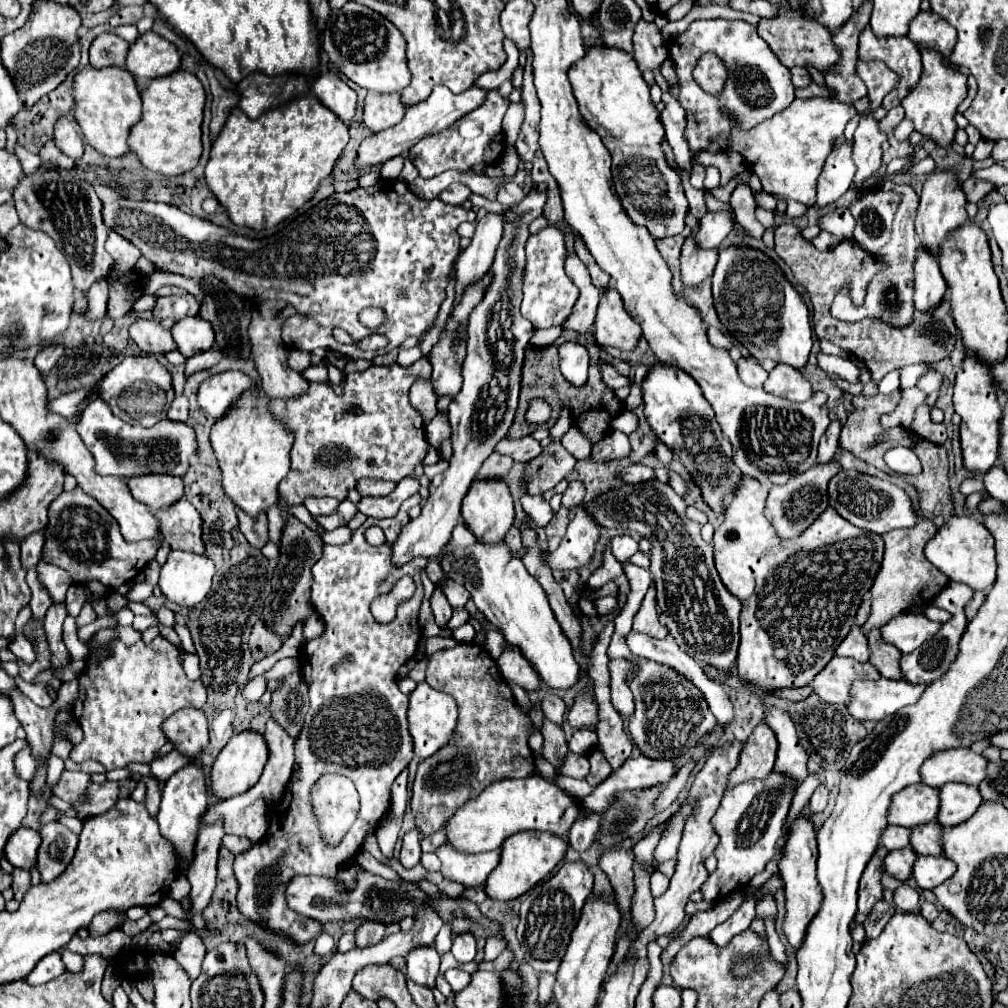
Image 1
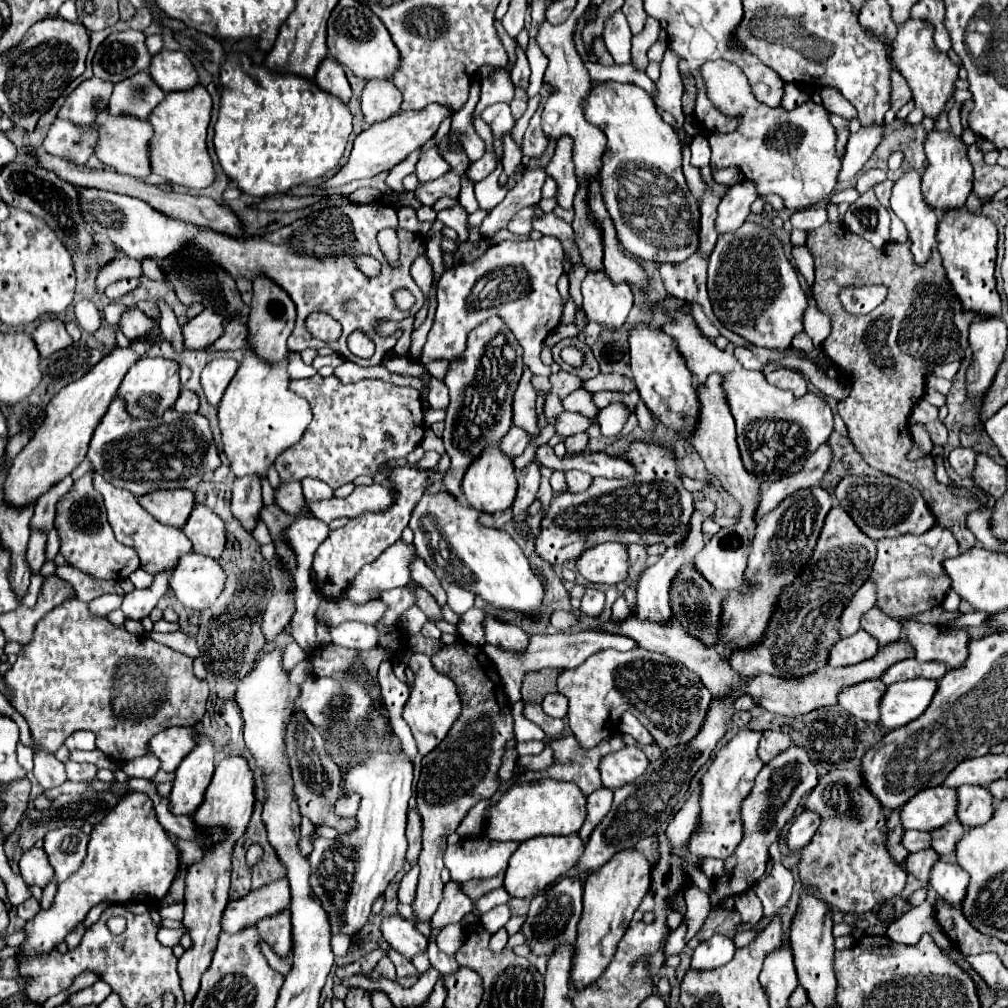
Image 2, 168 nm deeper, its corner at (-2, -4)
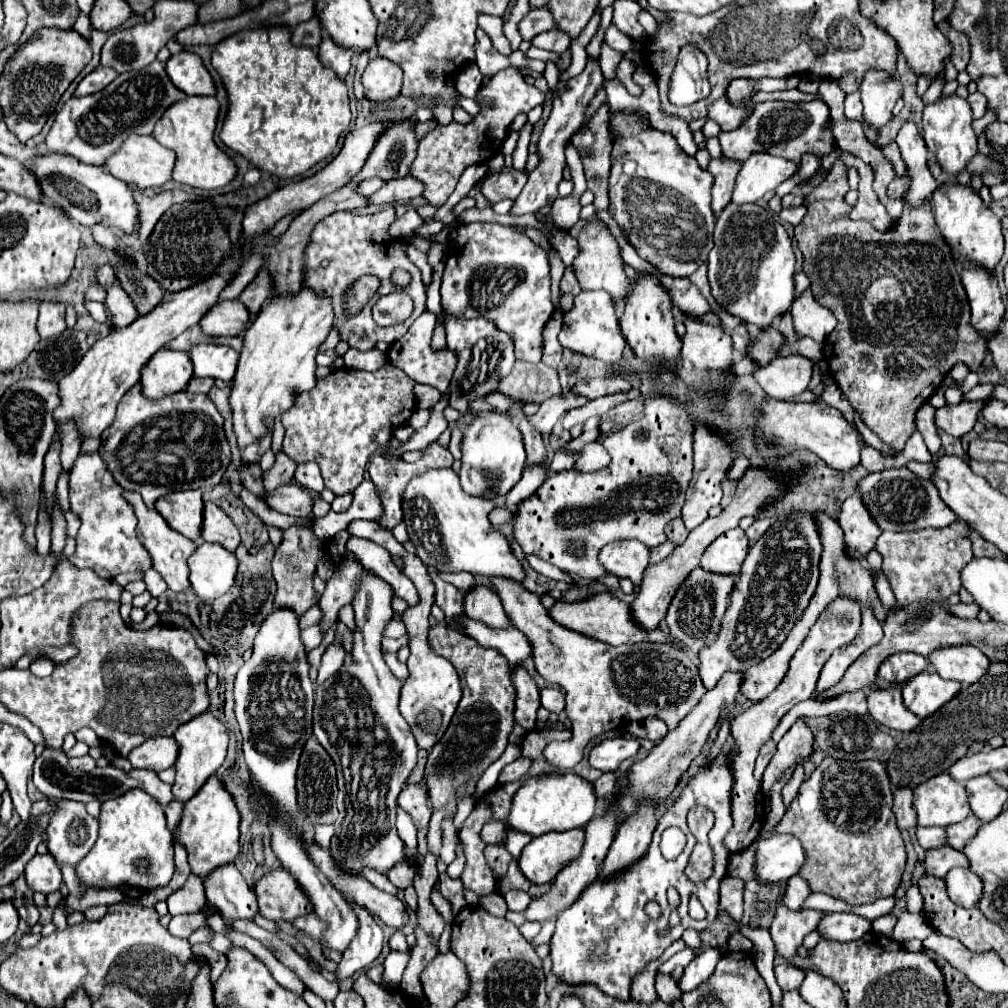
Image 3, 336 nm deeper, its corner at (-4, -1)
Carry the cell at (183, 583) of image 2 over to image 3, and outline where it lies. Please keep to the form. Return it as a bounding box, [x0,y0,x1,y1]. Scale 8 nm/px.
[188,542,238,600]

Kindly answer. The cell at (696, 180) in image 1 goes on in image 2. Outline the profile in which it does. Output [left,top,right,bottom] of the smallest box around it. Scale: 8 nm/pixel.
[690,135,710,169]

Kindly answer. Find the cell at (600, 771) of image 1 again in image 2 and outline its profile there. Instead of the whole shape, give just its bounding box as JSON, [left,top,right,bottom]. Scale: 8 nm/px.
[520,734,625,795]

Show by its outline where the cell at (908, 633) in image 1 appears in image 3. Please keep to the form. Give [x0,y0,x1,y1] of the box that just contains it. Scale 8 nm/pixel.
[928,646,990,686]

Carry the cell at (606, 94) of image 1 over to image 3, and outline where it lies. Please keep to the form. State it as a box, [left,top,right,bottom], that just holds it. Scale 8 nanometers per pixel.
[610,112,716,278]

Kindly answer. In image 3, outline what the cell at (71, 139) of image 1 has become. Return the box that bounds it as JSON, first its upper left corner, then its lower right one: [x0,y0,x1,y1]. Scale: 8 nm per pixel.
[76,66,118,96]

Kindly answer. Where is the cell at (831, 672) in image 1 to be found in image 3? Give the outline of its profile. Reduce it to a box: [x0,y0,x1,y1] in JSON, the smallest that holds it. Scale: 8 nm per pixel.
[868,686,924,732]

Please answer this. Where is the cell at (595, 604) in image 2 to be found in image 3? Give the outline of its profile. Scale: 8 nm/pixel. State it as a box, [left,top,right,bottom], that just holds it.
[526,556,570,580]

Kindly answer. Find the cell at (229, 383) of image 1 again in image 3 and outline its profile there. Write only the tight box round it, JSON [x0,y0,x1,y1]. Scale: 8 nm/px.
[188,344,238,380]

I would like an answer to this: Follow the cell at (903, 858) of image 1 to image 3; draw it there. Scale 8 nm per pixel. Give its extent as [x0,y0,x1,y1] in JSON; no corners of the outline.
[924,846,970,878]

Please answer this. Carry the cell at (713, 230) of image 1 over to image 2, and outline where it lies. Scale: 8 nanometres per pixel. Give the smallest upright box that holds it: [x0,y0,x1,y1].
[716,181,758,235]

